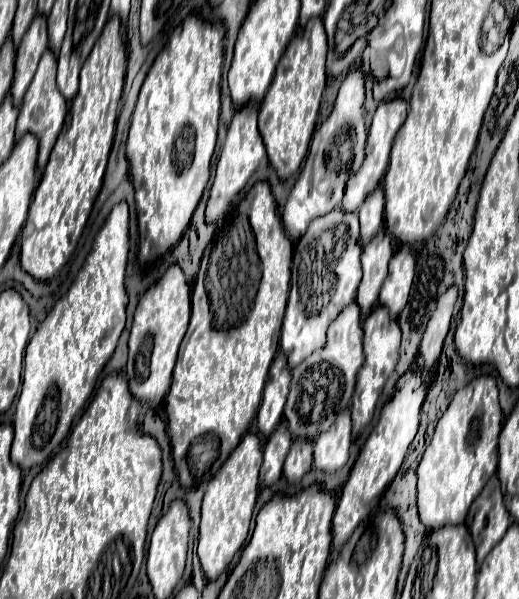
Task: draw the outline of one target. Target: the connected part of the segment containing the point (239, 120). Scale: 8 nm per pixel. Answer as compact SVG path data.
M252 103L244 105L240 111L236 111L236 115L232 117L232 123L228 127L228 135L216 165L216 177L210 189L210 199L208 199L208 207L206 207L206 221L220 221L222 215L230 209L232 199L244 189L246 181L250 179L250 175L256 171L260 159L266 155L262 137L258 133L258 111Z

